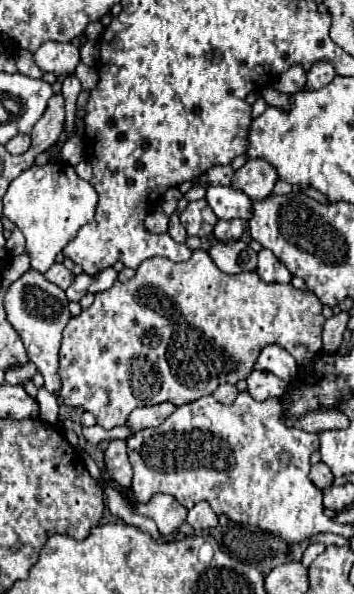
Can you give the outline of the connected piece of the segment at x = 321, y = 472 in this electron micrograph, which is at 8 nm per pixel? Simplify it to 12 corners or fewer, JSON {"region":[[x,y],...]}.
{"region":[[325,462],[313,464],[309,478],[319,490],[333,484]]}

